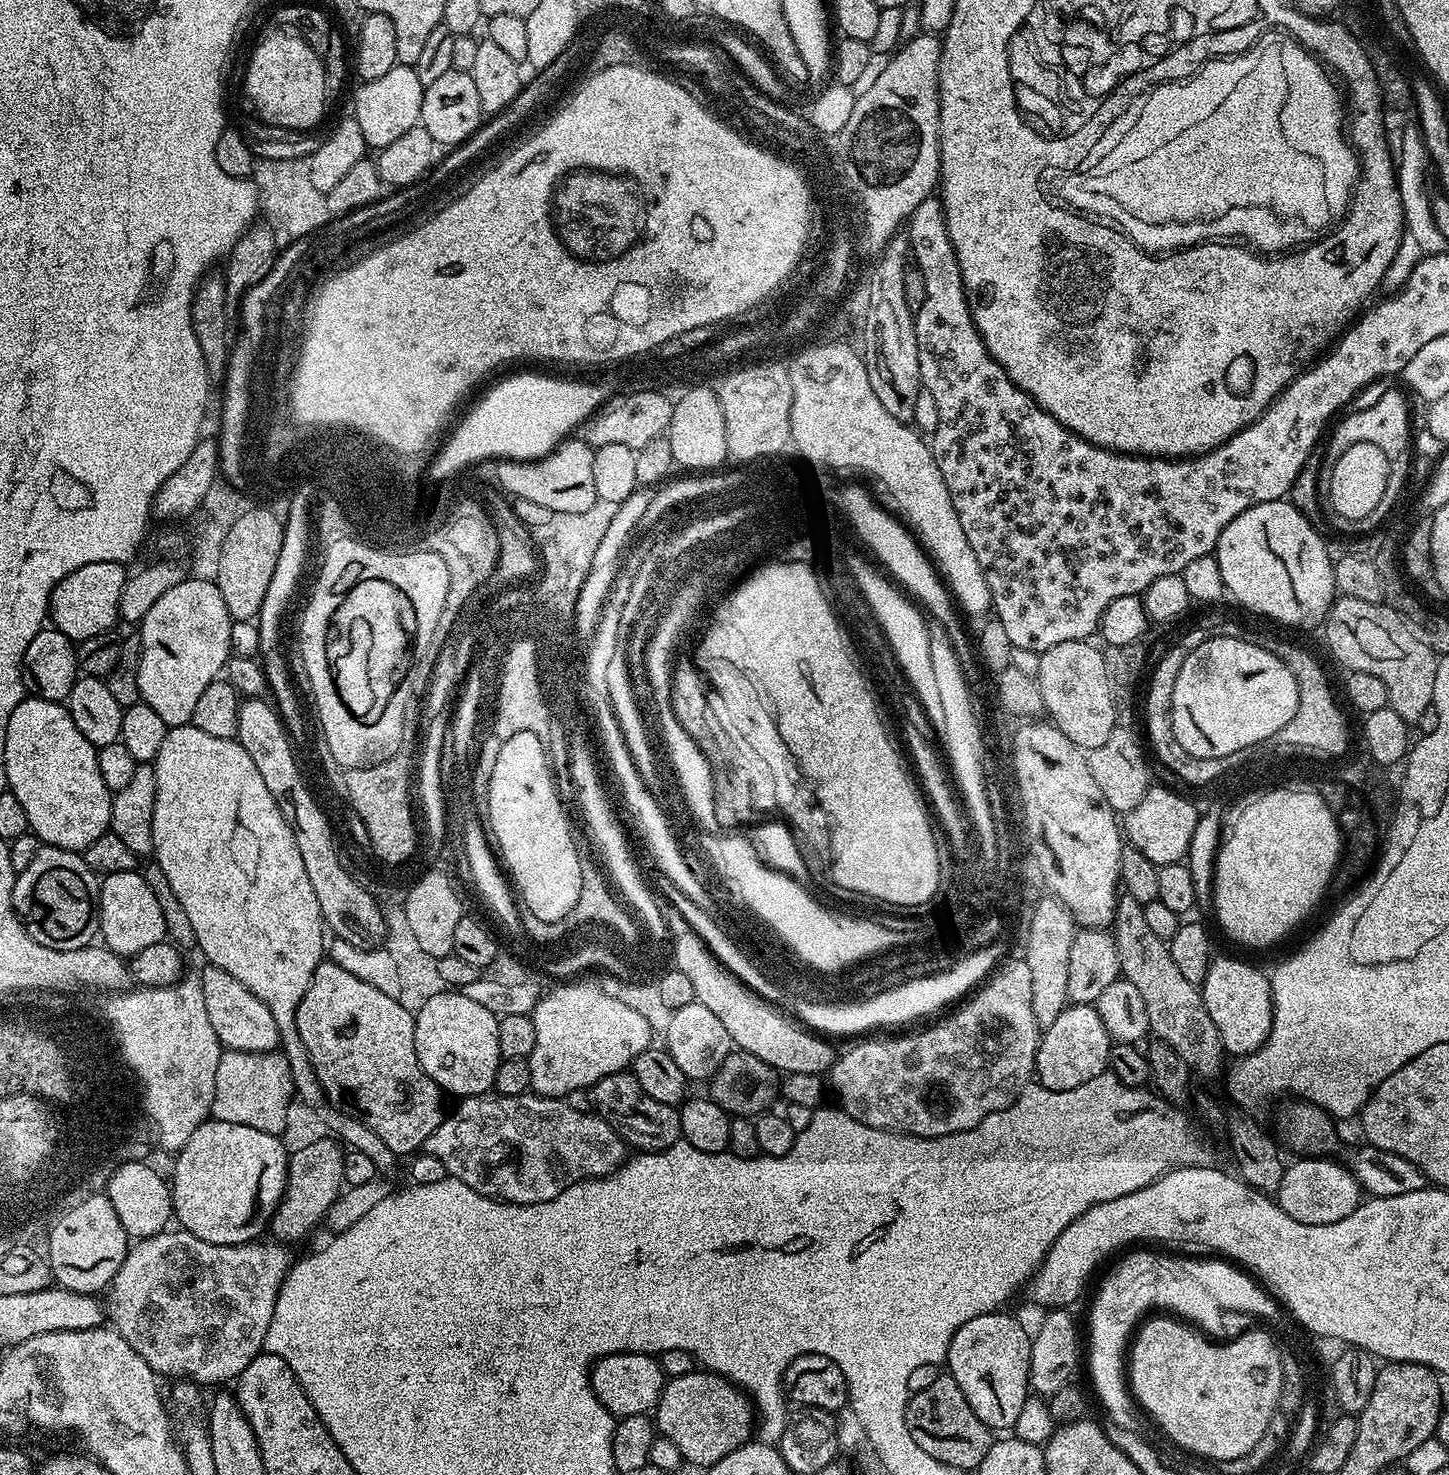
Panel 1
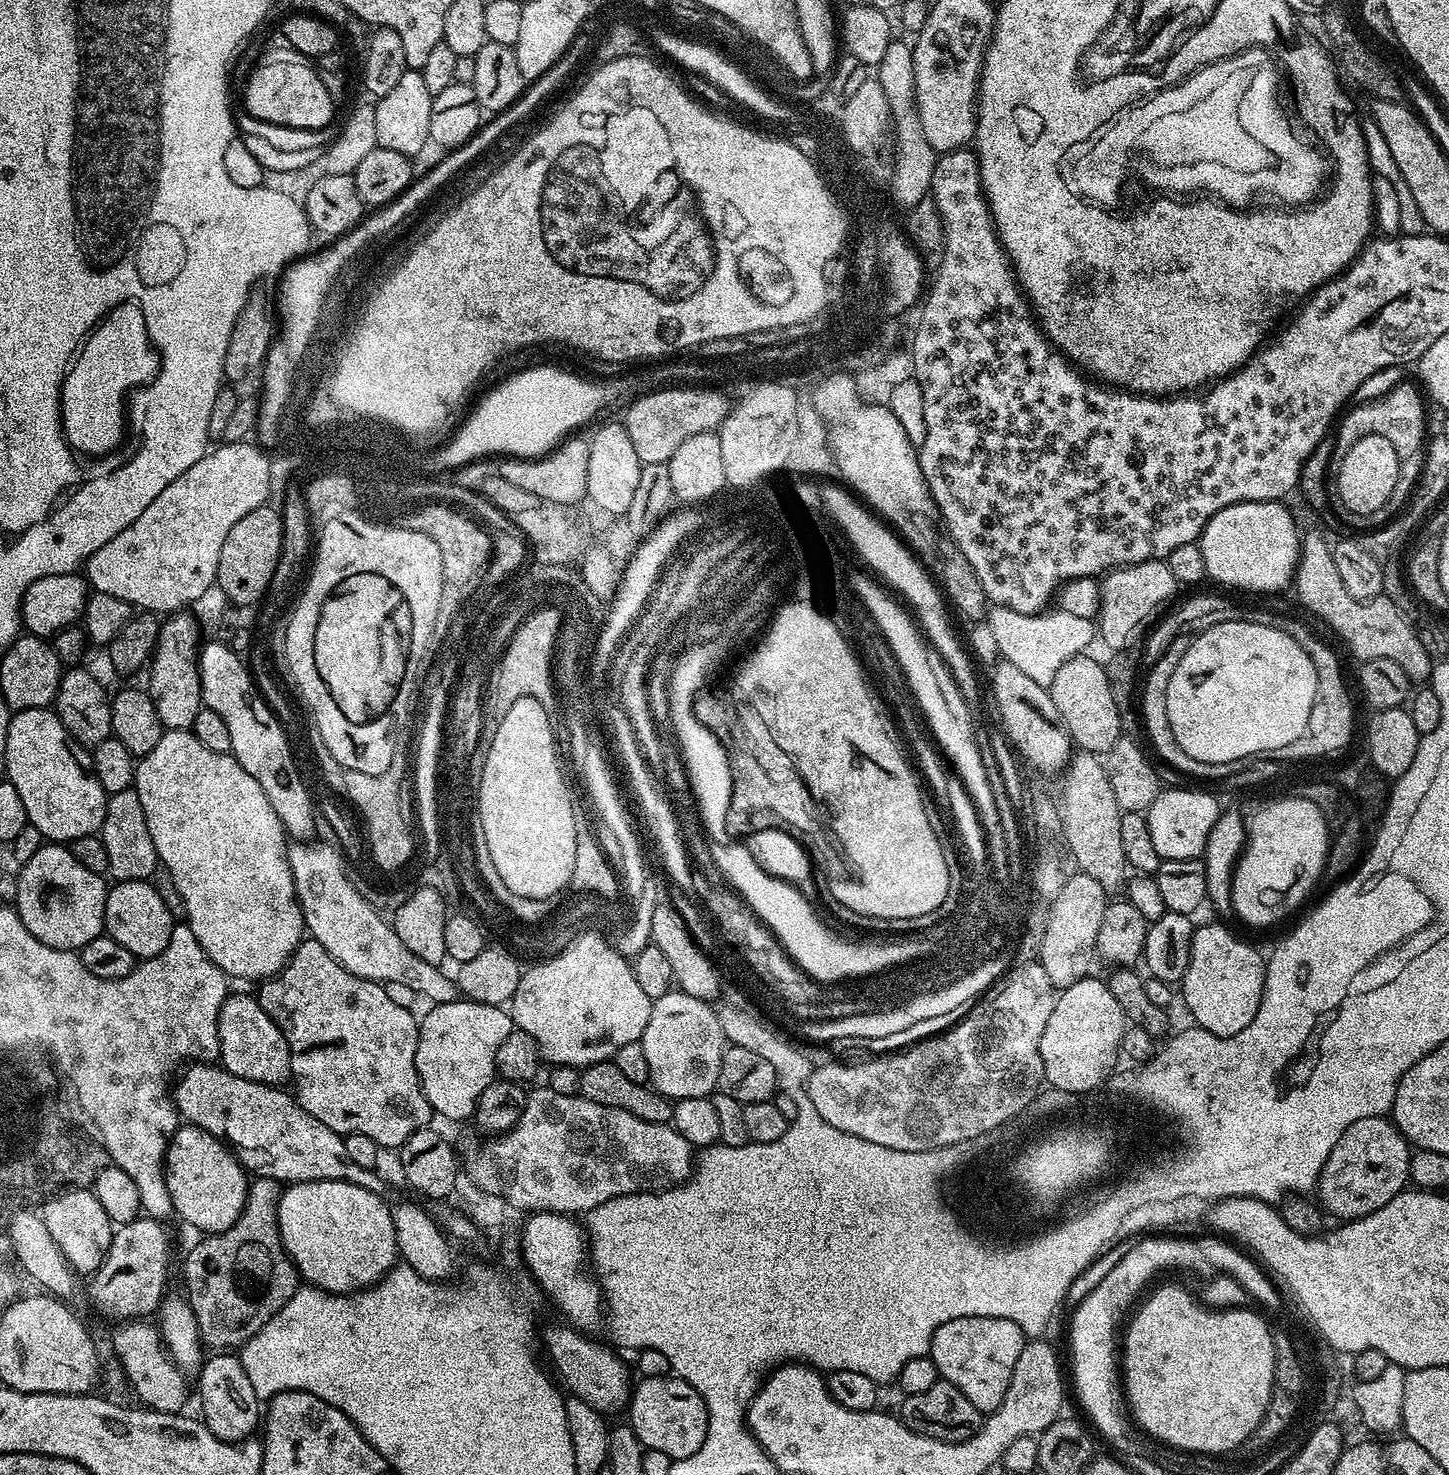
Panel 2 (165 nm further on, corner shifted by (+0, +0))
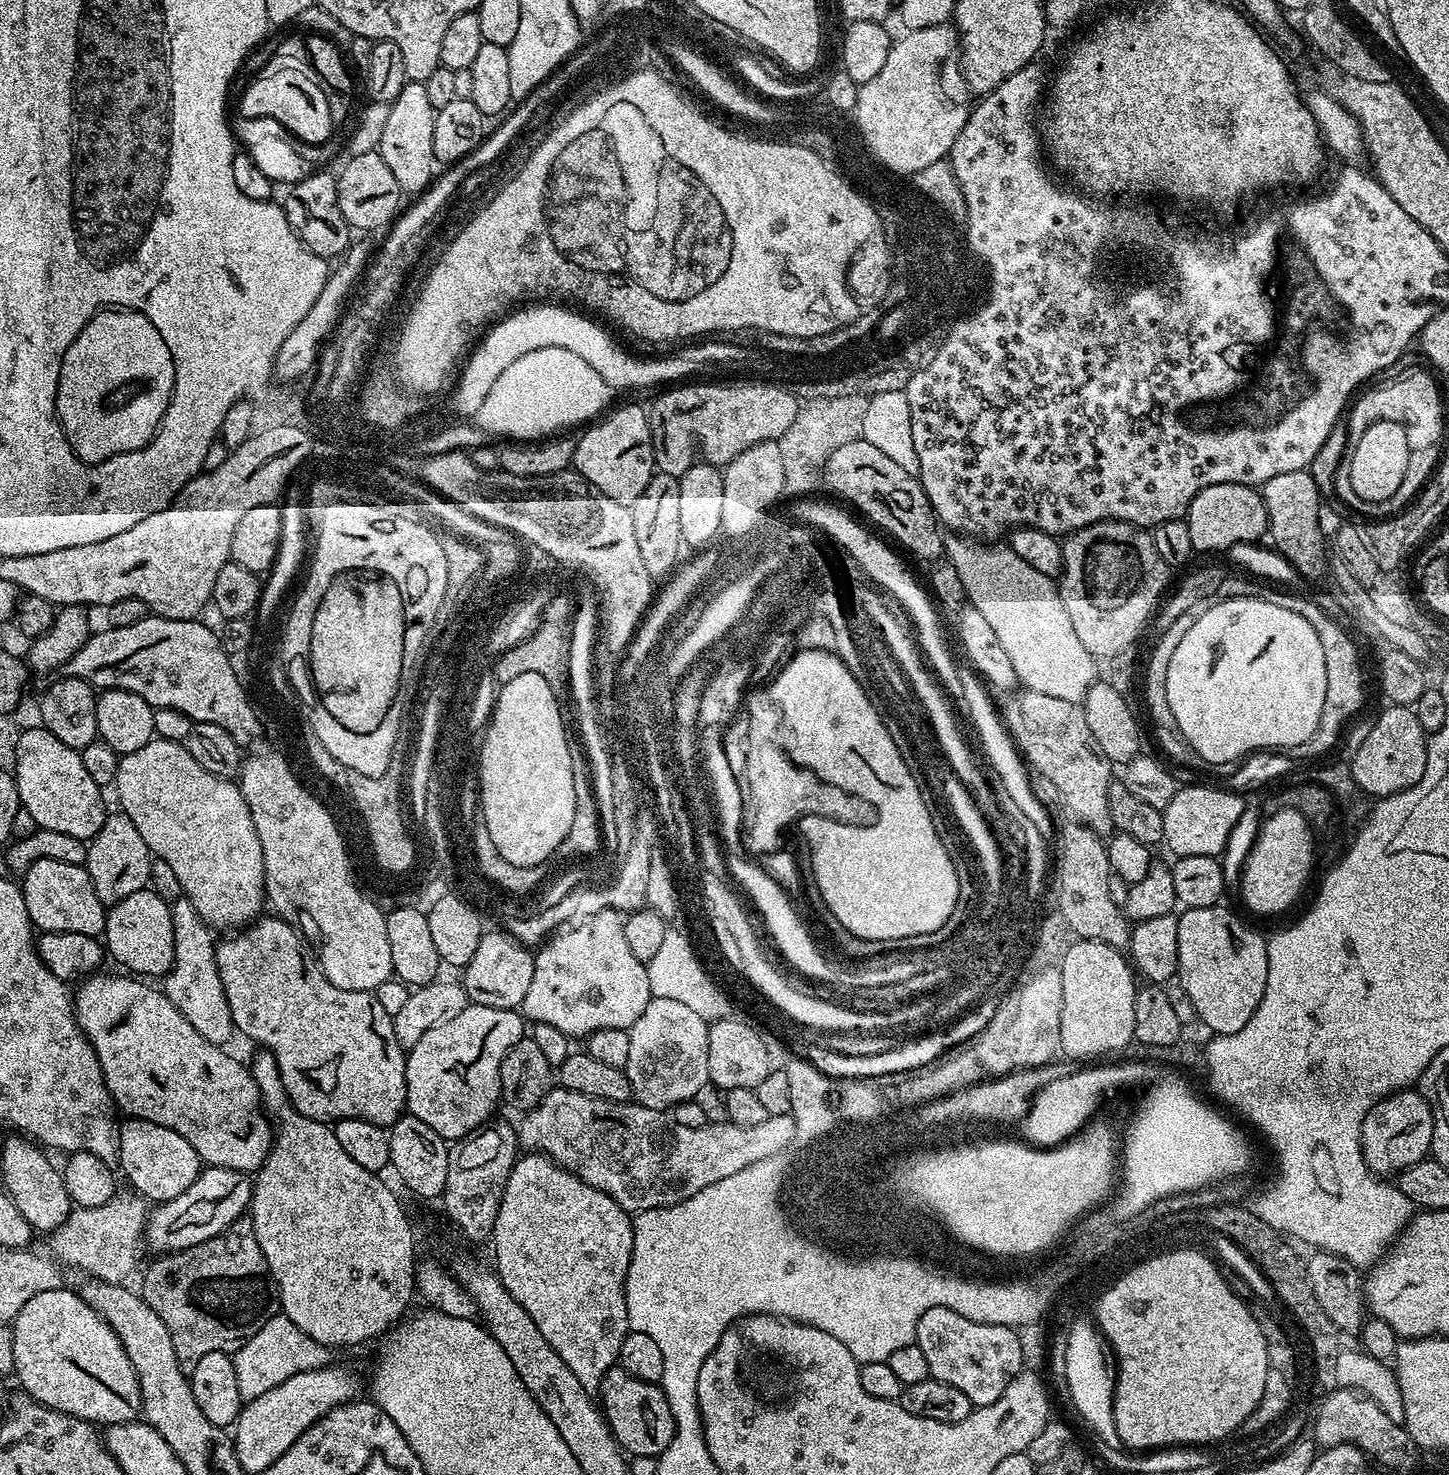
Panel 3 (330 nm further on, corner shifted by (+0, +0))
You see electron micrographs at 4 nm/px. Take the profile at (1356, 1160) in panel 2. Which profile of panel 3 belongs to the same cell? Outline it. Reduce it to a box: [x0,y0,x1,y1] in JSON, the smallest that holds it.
[1360,1091,1433,1178]

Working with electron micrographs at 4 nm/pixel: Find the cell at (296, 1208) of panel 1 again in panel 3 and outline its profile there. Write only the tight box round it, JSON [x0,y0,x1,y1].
[138,1215,277,1374]

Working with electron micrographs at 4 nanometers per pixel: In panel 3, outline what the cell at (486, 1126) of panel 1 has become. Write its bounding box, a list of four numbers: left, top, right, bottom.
[518,1086,795,1214]

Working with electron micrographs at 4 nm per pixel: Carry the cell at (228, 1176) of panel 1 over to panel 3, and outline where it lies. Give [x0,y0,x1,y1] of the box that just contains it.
[118,1118,202,1202]

